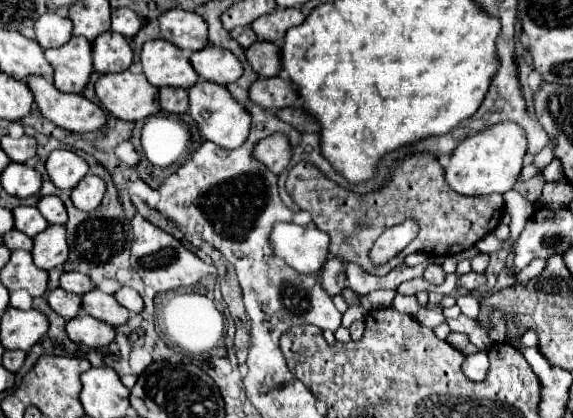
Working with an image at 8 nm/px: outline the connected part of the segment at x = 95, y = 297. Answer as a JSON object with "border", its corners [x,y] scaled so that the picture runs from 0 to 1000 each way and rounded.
{"border":[[[161,691],[157,701],[143,706],[143,739],[147,749],[195,778],[216,778],[227,763],[227,744],[220,744],[220,734],[213,734],[195,706],[178,701],[175,691]]]}

